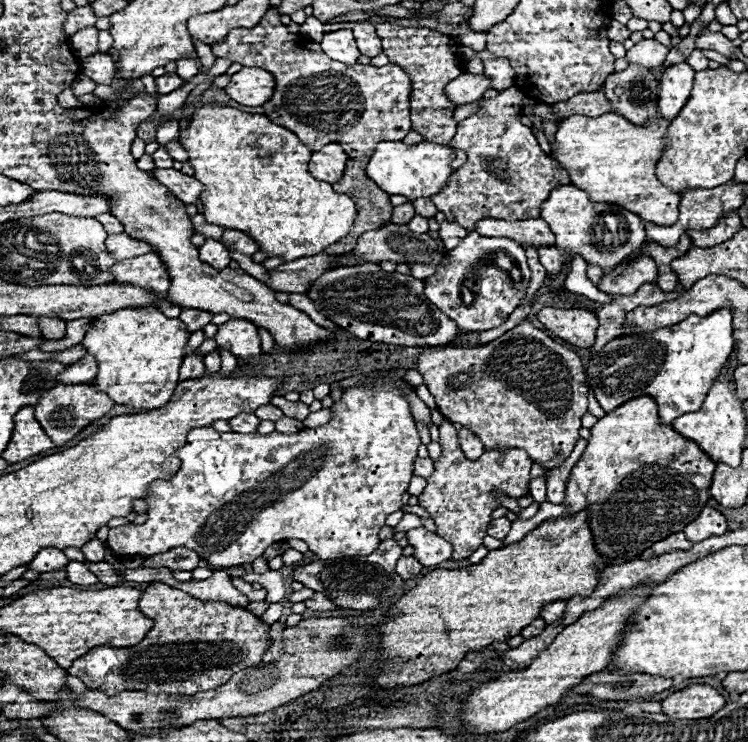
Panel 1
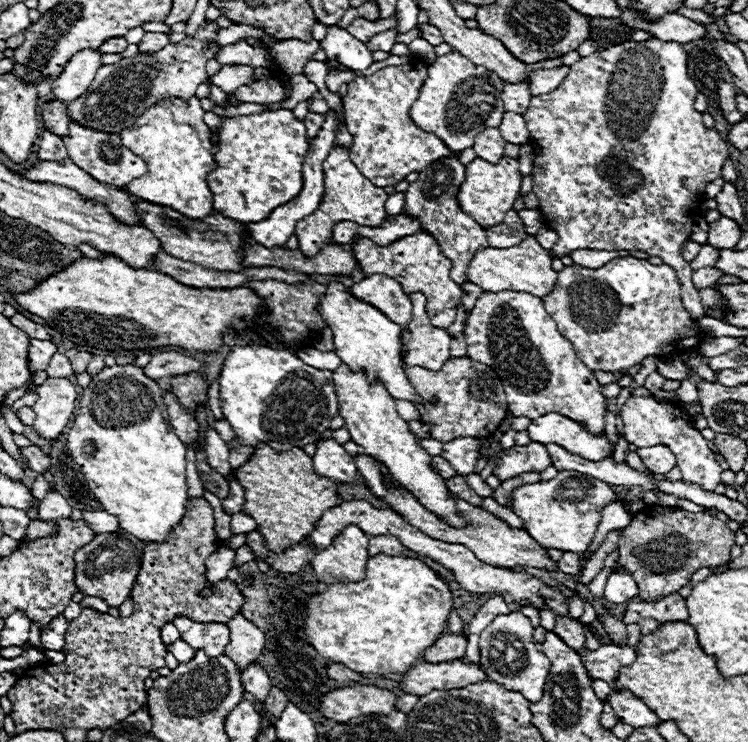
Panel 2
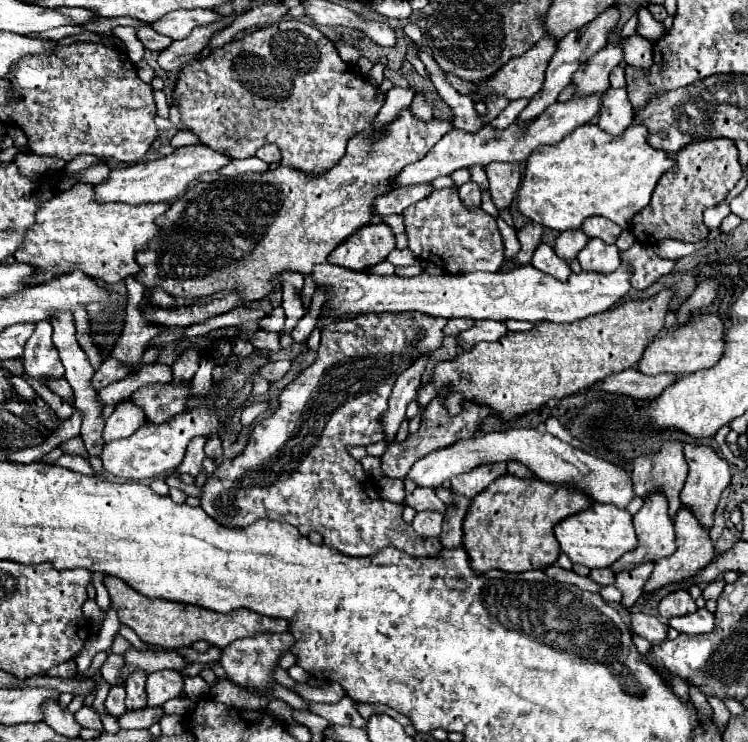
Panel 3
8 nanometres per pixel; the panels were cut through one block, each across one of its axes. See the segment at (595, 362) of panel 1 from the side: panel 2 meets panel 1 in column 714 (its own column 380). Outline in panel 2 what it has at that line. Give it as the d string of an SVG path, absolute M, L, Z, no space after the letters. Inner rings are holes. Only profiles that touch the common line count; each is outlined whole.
M328 282L326 294L320 298L316 310L320 312L320 316L334 334L334 352L344 364L348 364L348 368L352 368L352 372L364 368L364 372L368 372L368 380L378 378L382 384L386 384L394 400L420 402L420 398L410 388L404 376L402 344L400 344L402 328L398 324L388 320L388 316L384 316L372 304L356 298L342 282Z

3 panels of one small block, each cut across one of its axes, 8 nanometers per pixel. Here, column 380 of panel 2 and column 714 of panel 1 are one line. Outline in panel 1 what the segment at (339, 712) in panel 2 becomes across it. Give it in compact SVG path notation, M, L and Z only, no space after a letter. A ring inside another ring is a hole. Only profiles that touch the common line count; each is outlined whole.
M694 684L678 690L660 702L662 712L676 720L700 720L714 716L714 712L726 706L724 696L706 684Z

